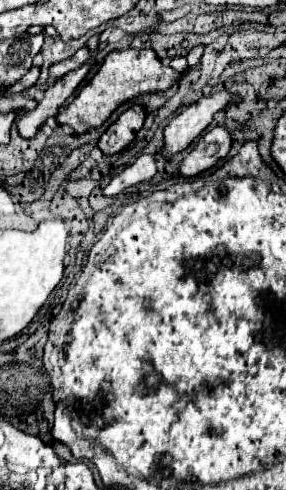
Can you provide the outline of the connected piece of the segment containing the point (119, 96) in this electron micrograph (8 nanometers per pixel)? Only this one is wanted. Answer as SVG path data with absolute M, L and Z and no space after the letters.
M152 49L112 51L106 55L102 67L94 73L94 77L80 89L80 93L74 97L74 101L60 109L60 113L56 115L56 121L60 125L70 125L76 135L82 135L92 127L100 127L110 117L110 113L124 101L128 101L136 95L142 95L142 93L152 93L152 91L162 93L178 77L180 77L180 73L174 71L172 67L164 67Z

